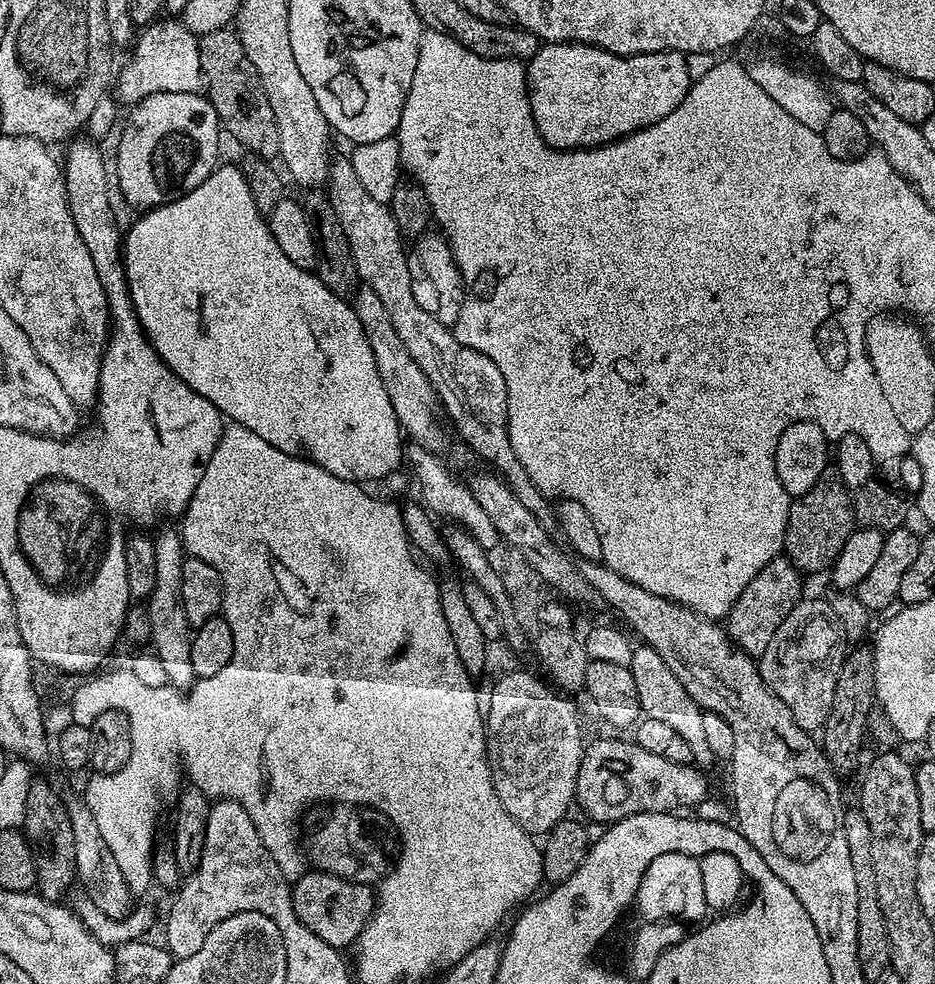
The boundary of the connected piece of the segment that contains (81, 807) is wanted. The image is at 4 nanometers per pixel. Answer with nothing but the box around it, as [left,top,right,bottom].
[66,795,134,920]

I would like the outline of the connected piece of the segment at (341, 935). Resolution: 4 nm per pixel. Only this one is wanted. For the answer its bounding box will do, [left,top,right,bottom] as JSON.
[291,870,378,949]

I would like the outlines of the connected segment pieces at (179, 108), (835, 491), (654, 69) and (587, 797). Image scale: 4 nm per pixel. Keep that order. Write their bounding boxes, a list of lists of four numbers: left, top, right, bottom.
[[114,92,222,210],[783,466,857,574],[527,43,694,150],[575,739,708,826]]

